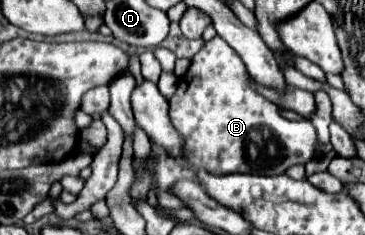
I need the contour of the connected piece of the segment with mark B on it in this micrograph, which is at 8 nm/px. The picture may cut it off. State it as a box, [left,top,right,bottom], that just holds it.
[131,37,331,203]

